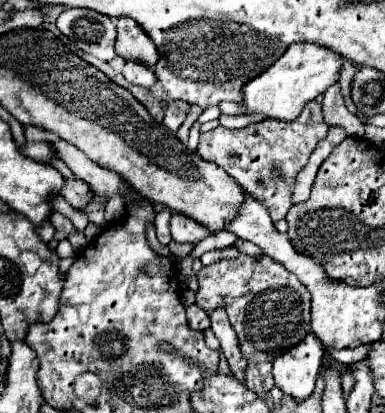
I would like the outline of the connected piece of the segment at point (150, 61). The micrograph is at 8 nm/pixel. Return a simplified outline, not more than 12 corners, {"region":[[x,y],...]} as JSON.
{"region":[[130,17],[116,23],[116,53],[154,67],[158,51]]}

